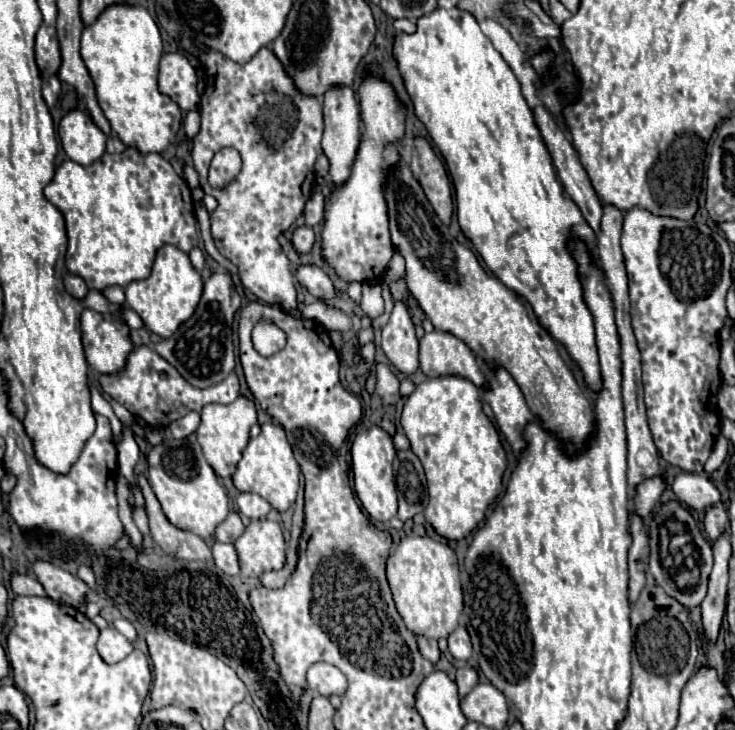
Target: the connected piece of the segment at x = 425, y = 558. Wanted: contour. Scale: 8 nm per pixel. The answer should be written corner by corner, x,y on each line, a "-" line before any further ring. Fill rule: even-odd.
404,536
396,552
388,558
388,584
398,614
402,616
406,628
416,636
440,640
448,638
458,626
464,596
460,586
460,566
450,546
428,536

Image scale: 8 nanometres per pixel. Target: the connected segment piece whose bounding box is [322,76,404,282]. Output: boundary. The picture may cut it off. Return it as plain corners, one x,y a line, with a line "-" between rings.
366,78
360,86
362,108
362,144
356,164
344,186
326,196
326,220
322,230
322,256
336,268
340,278
352,282
380,282
382,270
394,254
388,232
388,212
382,192
386,170
400,160
394,140
404,136
404,108
390,84
378,78

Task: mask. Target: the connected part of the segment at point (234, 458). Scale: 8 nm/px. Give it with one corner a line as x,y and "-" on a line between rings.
238,396
232,404
208,404
200,412
202,420
196,430
198,444
202,446
202,452
208,460
208,464
214,468
214,472
220,478
230,478
238,466
238,460
242,458
242,450
246,448
250,440
250,428
258,422
256,420
256,406
250,398

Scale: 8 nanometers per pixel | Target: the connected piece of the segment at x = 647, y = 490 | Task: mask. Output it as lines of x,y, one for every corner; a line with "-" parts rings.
654,476
650,480
644,480
640,486
638,486
638,492
634,496
634,502
636,502
636,512
640,516
648,516
650,510
656,506
660,494
664,490
664,484
660,480
660,476

